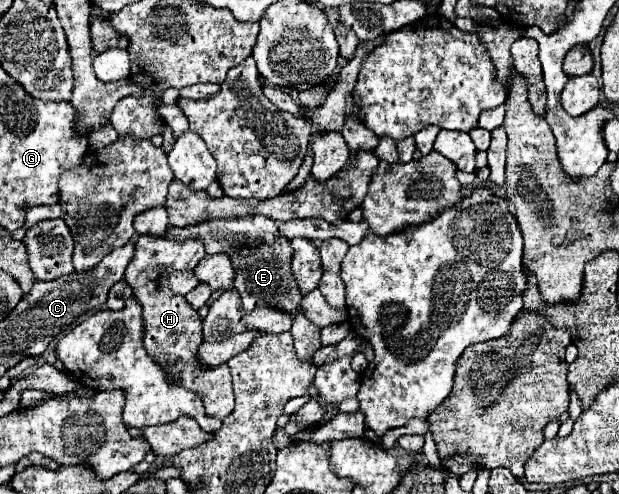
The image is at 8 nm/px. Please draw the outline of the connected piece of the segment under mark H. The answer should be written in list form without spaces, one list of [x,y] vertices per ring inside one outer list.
[[[140,236],[136,242],[136,254],[130,260],[124,280],[134,290],[136,300],[144,310],[144,348],[152,354],[160,364],[170,364],[180,386],[200,392],[204,400],[204,408],[208,416],[226,418],[234,408],[234,394],[232,394],[232,380],[230,368],[222,364],[220,368],[210,368],[208,372],[200,372],[196,368],[196,348],[204,342],[202,340],[202,320],[196,310],[180,294],[172,294],[168,286],[168,272],[172,270],[186,270],[196,268],[196,264],[206,256],[204,244],[198,240],[188,240],[184,244],[174,244],[172,240]]]

